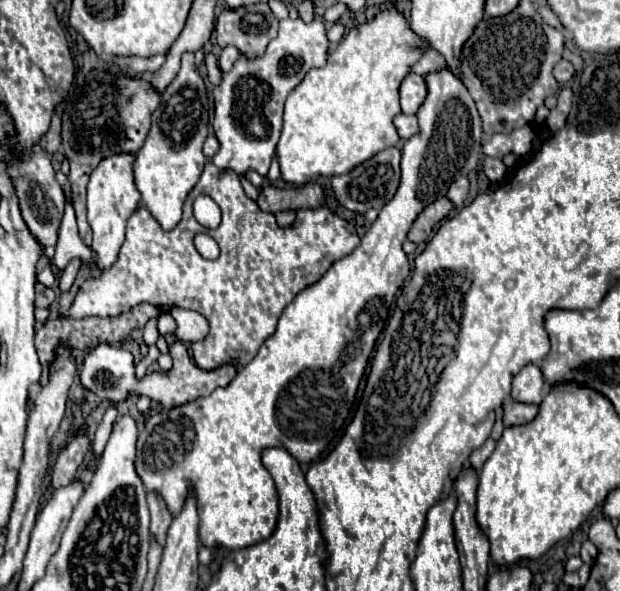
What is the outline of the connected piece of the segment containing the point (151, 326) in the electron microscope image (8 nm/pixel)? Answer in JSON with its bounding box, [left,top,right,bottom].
[143,315,159,345]

